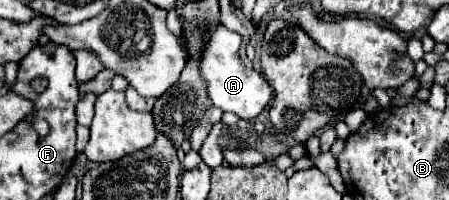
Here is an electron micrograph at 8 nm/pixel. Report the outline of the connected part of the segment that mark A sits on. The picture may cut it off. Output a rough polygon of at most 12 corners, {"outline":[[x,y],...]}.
{"outline":[[219,26],[201,74],[213,106],[241,118],[267,110],[273,88]]}

